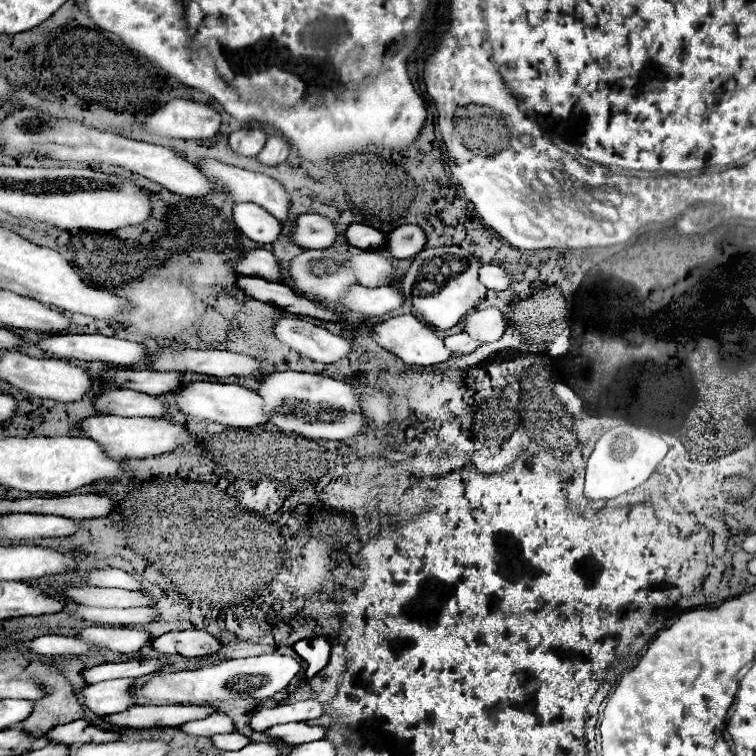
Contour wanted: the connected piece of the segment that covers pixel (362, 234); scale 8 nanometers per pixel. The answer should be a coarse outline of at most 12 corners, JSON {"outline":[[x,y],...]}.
{"outline":[[350,225],[346,241],[358,249],[382,249],[386,235],[368,225]]}

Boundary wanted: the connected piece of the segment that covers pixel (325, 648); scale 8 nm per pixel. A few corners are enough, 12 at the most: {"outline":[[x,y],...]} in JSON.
{"outline":[[324,637],[302,639],[294,651],[306,661],[310,681],[326,667],[330,643]]}

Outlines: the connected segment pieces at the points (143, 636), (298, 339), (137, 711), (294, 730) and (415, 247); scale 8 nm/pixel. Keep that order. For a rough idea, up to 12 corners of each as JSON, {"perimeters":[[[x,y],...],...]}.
{"perimeters":[[[86,627],[76,633],[92,649],[134,653],[150,633],[128,627]],[[282,317],[274,335],[302,357],[334,363],[350,343],[300,317]],[[132,705],[102,717],[122,729],[178,727],[216,709],[204,705]],[[308,723],[268,727],[264,733],[286,745],[324,739],[326,729]],[[418,225],[388,233],[386,249],[394,259],[416,257],[426,235]]]}

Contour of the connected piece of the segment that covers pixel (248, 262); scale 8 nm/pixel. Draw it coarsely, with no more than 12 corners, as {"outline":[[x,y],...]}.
{"outline":[[250,249],[234,261],[240,275],[280,281],[280,265],[266,249]]}

